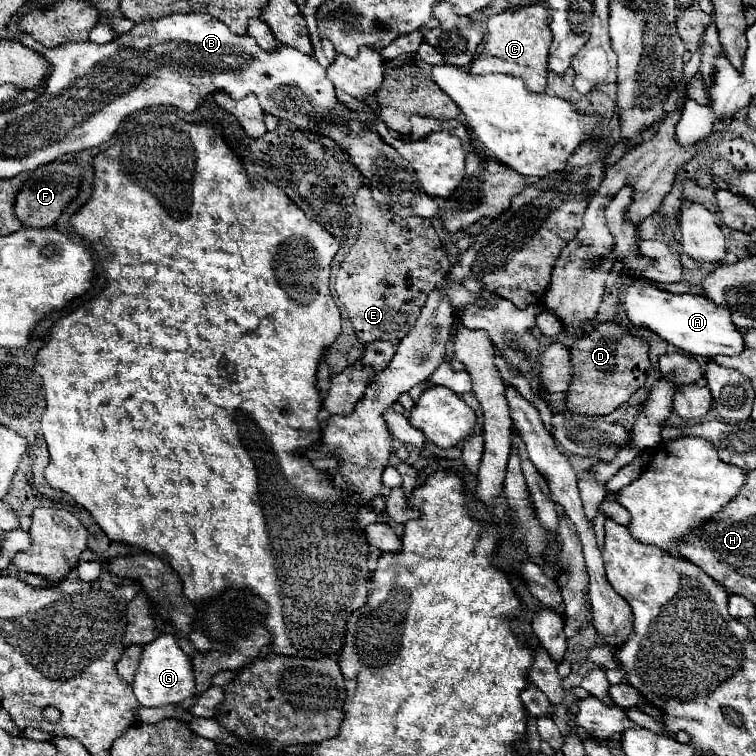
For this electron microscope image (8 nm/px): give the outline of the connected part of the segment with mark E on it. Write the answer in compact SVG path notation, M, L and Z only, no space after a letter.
M365 185L359 187L359 191L355 195L355 207L357 207L361 231L357 235L357 241L349 247L349 253L345 255L343 263L341 263L341 259L335 261L335 269L331 269L331 291L345 305L349 319L357 331L357 337L363 343L371 343L377 339L399 341L401 337L405 337L409 333L409 329L413 327L413 323L417 321L417 315L421 313L421 307L425 305L425 299L429 297L429 293L433 293L437 289L445 291L447 299L451 301L451 305L455 309L473 301L473 297L465 291L463 285L455 285L455 283L447 281L449 257L447 257L445 249L441 247L441 237L433 229L431 221L421 219L421 217L419 219L413 219L413 217L401 219L397 213L391 213L385 205L379 205L371 197L371 189Z

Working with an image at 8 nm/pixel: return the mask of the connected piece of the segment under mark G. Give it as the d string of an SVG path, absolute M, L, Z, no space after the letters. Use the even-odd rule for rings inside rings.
M163 633L143 647L141 661L133 681L133 693L143 707L177 705L183 699L193 697L193 691L195 691L195 677L193 677L191 661L177 645L173 633Z

